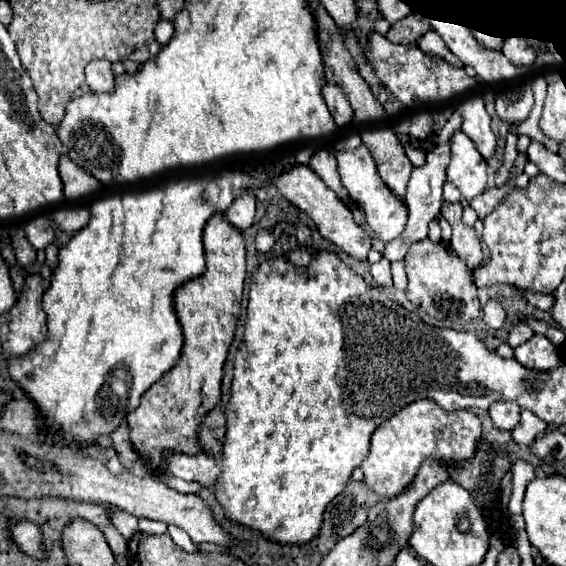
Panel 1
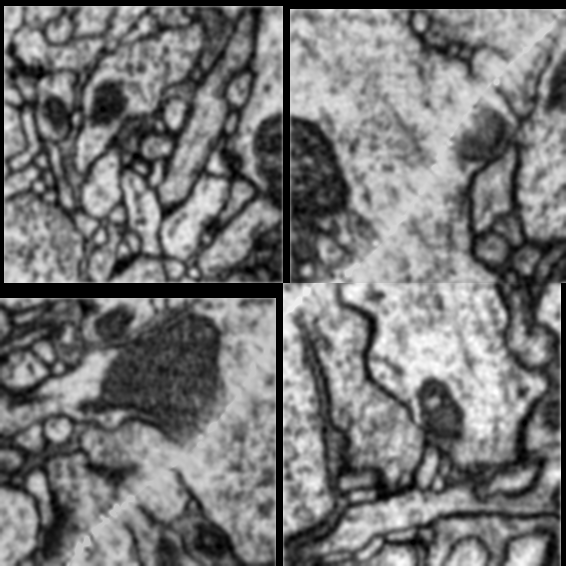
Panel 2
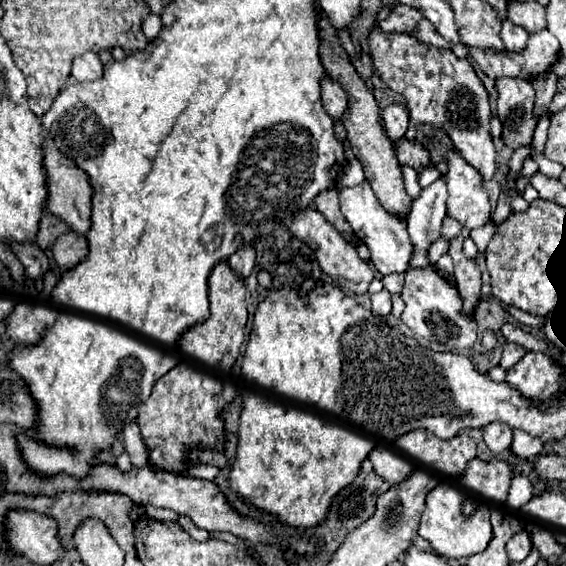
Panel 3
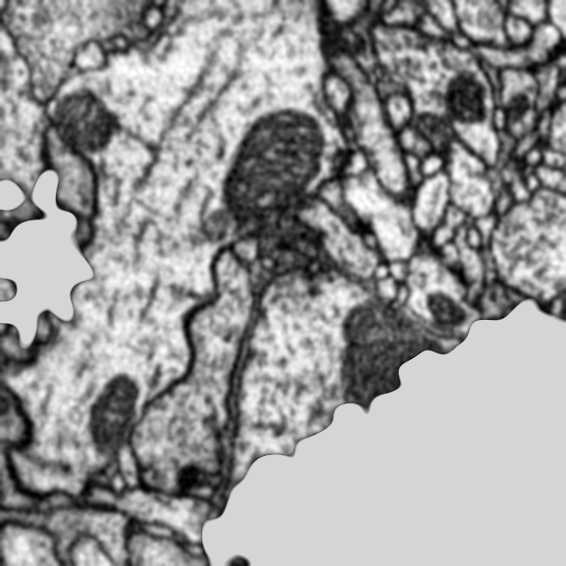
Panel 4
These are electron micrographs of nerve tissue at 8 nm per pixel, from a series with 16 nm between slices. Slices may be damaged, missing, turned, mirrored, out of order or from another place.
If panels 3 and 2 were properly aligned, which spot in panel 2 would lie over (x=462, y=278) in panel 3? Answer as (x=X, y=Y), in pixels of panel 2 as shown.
(x=107, y=266)

